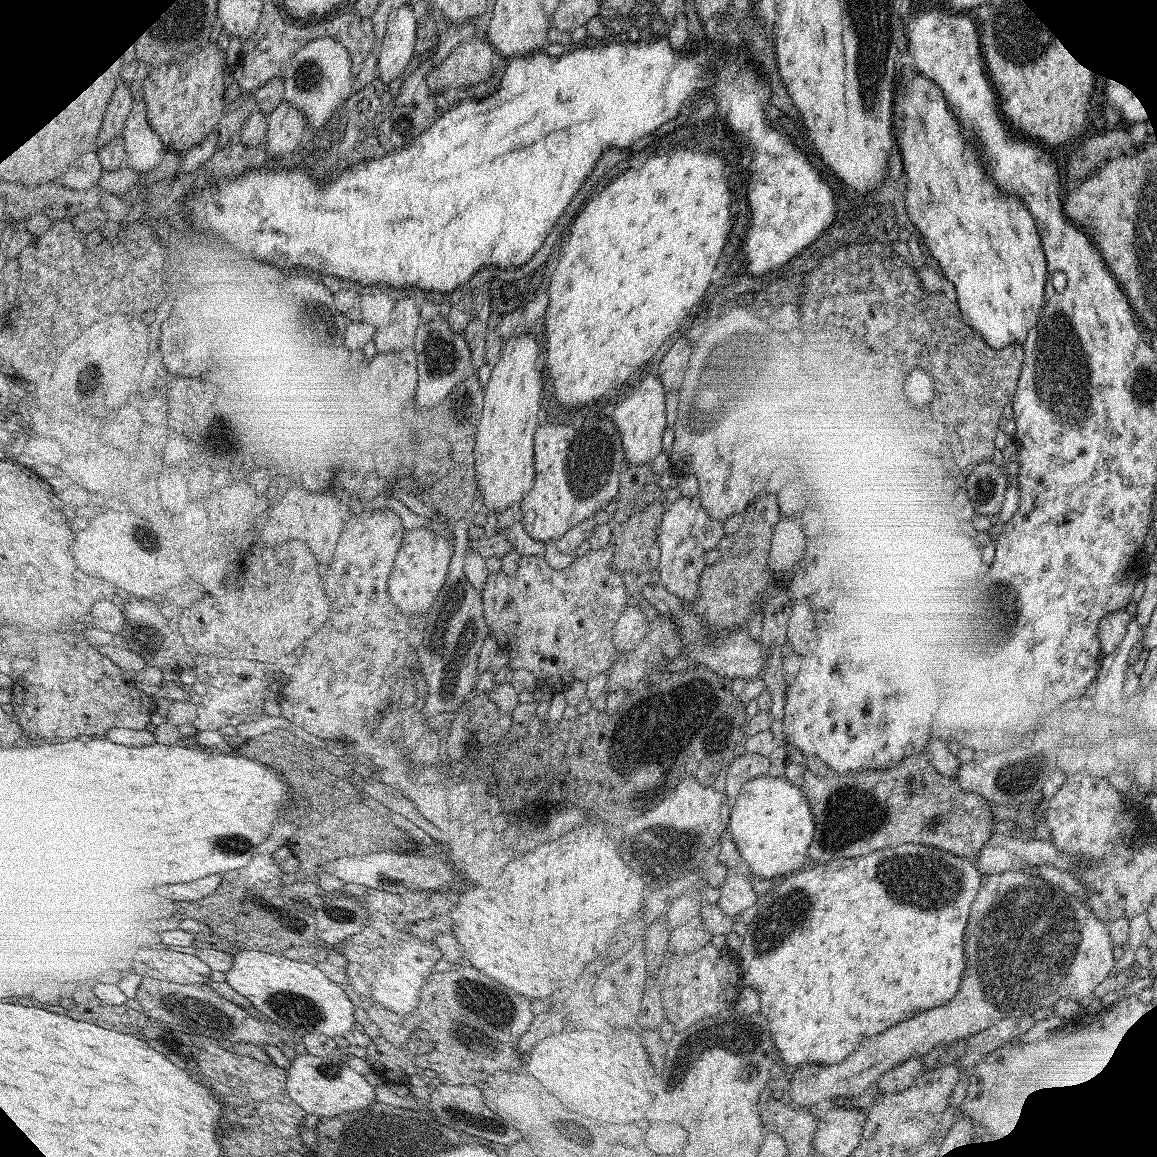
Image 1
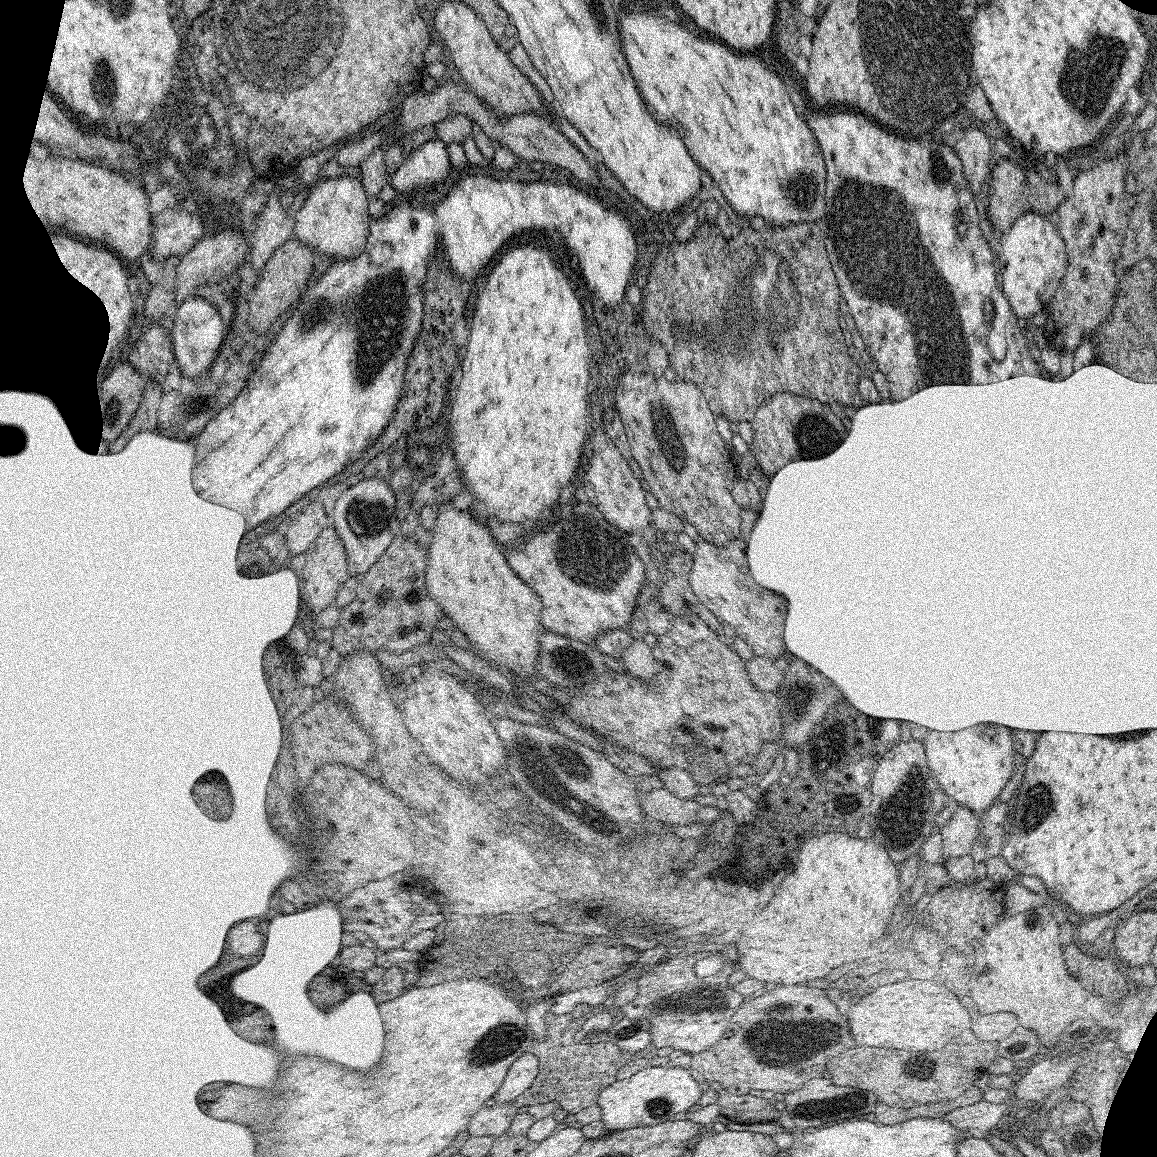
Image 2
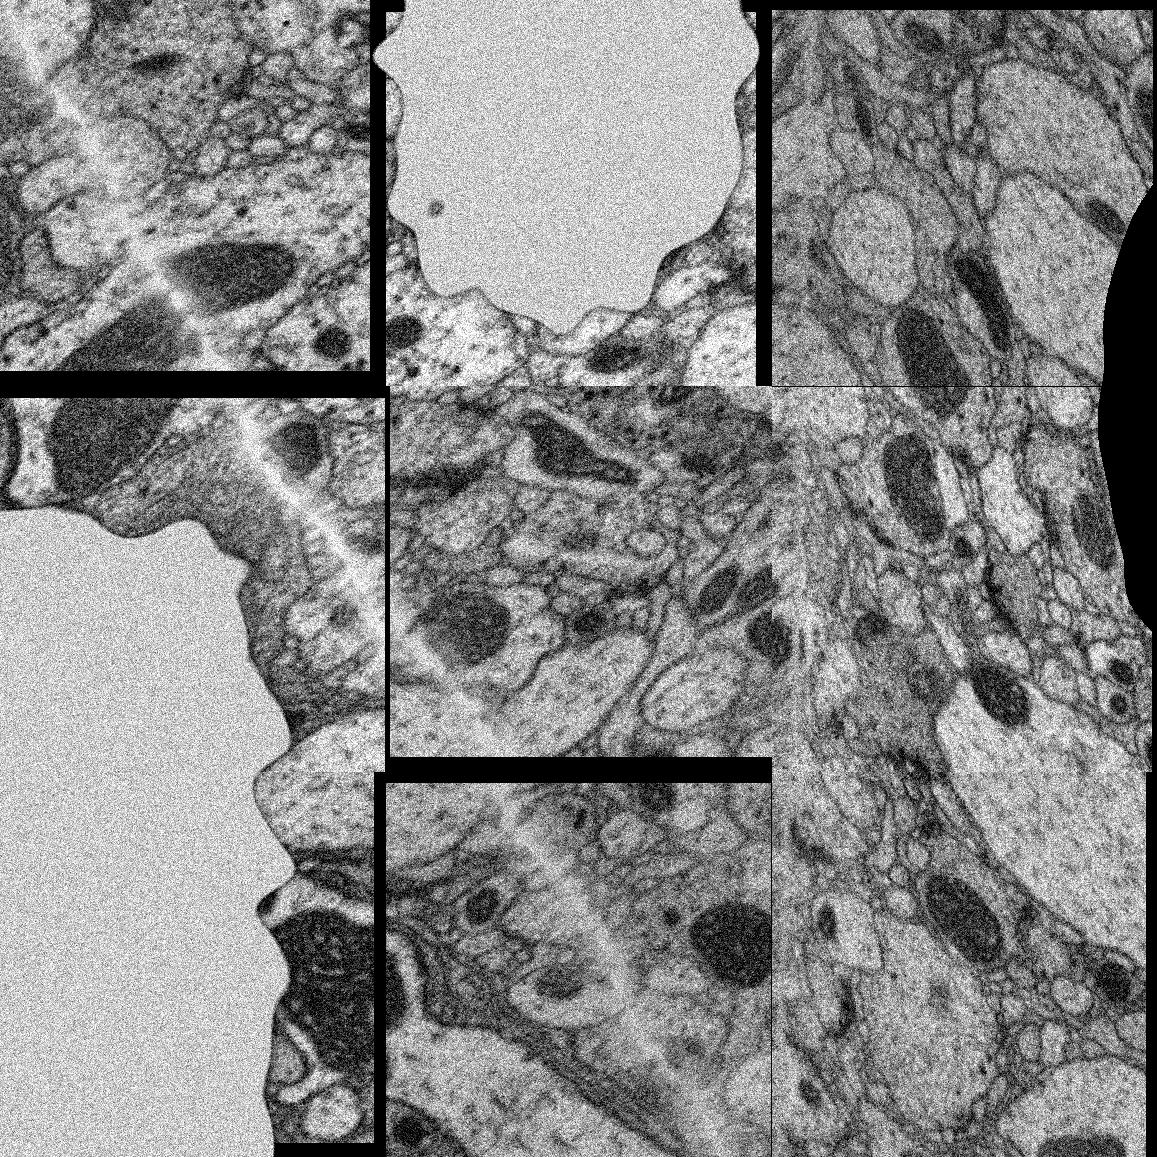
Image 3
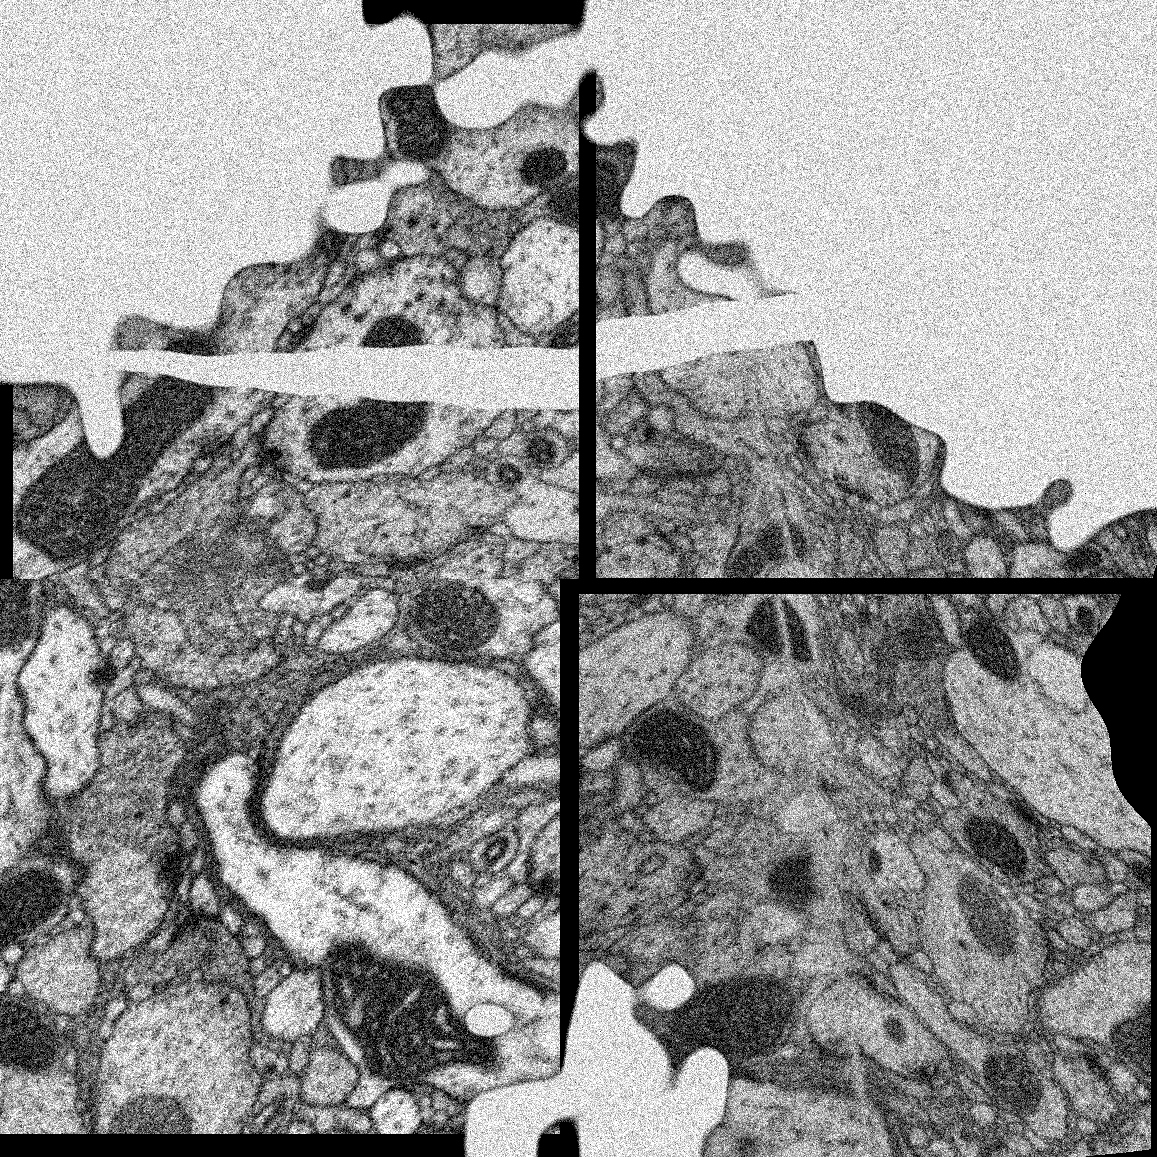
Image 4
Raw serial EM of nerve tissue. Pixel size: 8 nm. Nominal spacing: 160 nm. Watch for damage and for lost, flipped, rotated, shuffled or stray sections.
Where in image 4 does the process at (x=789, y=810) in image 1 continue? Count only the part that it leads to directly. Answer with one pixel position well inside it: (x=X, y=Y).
(x=554, y=266)

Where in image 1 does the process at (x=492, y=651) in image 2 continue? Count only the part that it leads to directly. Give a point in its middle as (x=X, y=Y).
(x=503, y=453)

